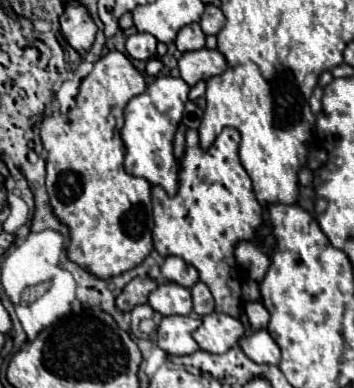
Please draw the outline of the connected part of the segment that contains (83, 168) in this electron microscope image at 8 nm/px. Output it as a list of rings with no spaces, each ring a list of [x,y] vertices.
[[[118,50],[102,56],[92,72],[82,80],[76,96],[76,106],[68,114],[58,114],[42,120],[40,138],[48,152],[46,156],[46,190],[54,214],[70,228],[68,258],[98,278],[112,278],[138,266],[154,248],[152,244],[152,200],[150,182],[132,176],[124,170],[124,142],[120,130],[124,126],[124,108],[130,98],[146,90],[146,78],[134,68],[130,58]]]

